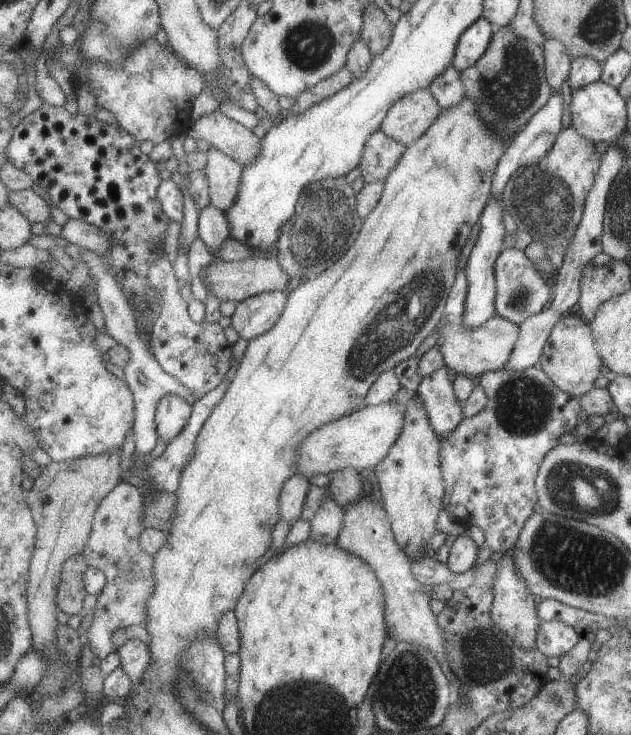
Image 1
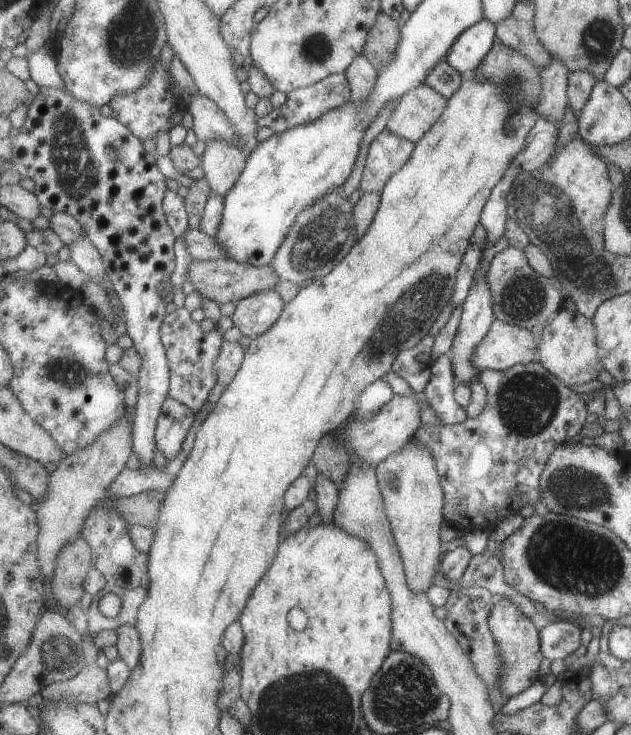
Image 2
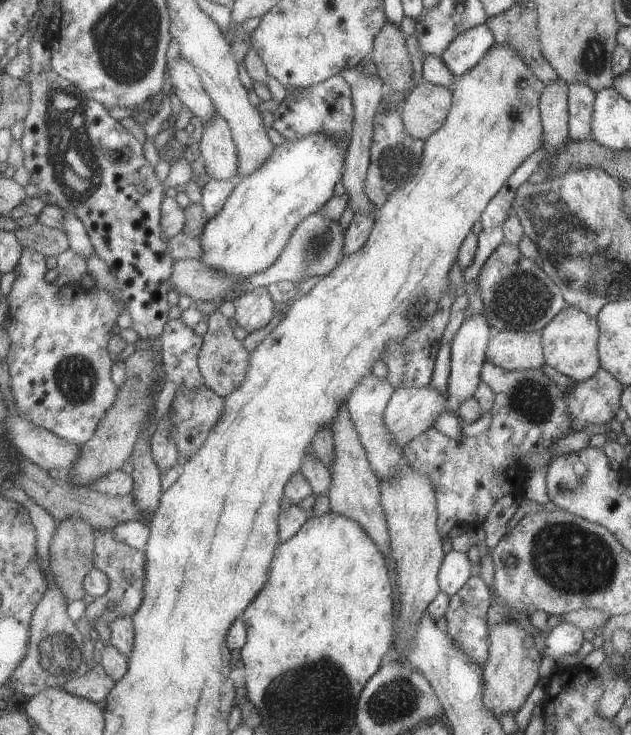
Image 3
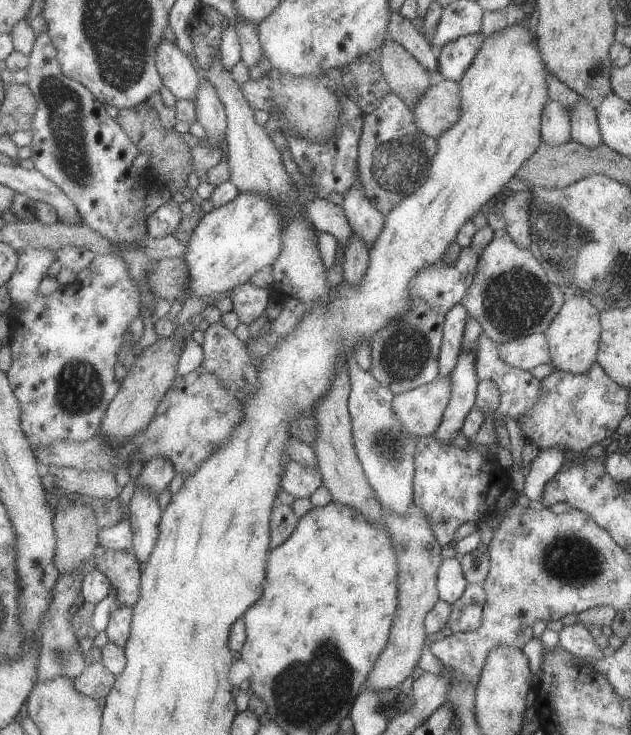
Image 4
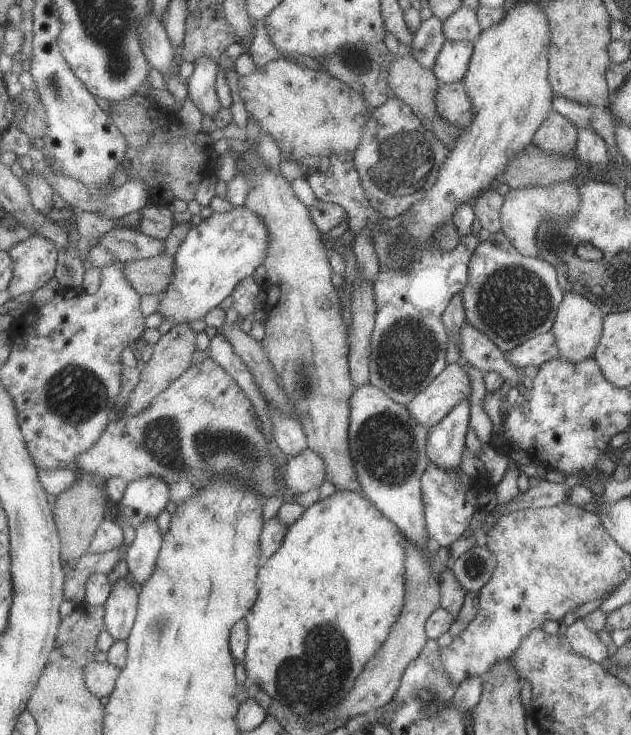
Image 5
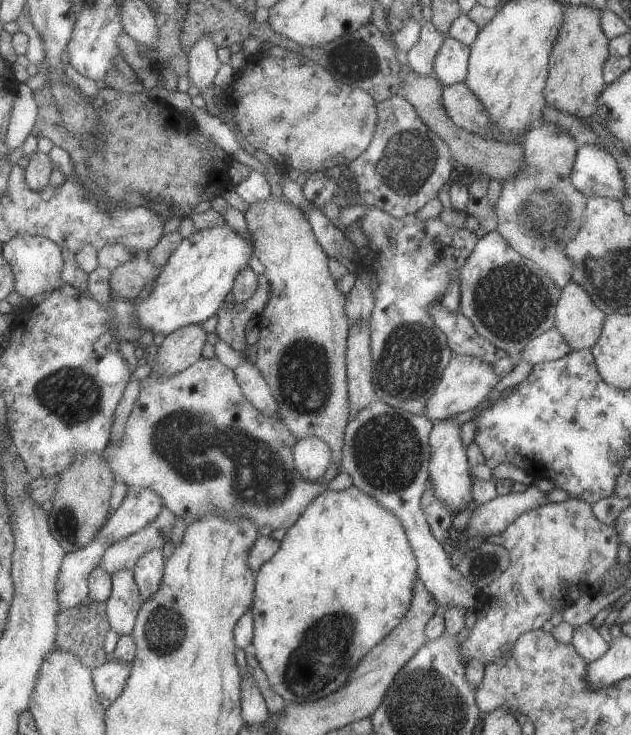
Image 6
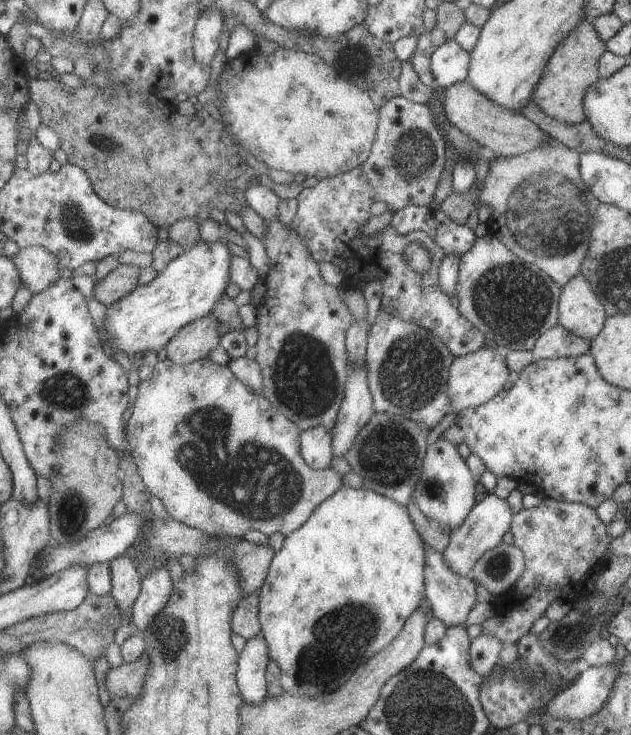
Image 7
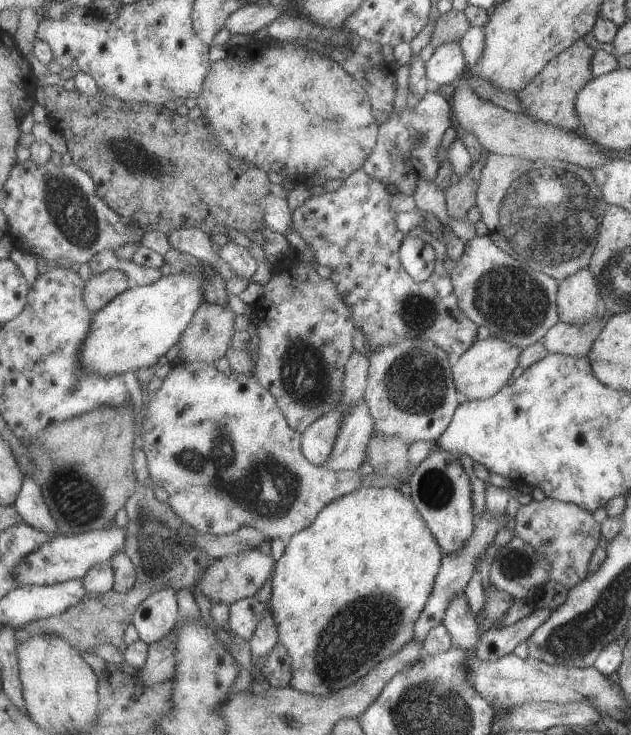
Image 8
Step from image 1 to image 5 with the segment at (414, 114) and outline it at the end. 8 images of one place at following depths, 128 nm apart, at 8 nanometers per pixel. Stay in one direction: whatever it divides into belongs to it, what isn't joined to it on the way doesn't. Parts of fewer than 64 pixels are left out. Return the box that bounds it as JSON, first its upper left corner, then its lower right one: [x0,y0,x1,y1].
[436,81,474,129]

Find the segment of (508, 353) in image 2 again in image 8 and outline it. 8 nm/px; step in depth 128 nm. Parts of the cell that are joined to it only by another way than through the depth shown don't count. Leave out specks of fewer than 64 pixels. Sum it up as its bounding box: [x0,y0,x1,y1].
[543,318,606,358]

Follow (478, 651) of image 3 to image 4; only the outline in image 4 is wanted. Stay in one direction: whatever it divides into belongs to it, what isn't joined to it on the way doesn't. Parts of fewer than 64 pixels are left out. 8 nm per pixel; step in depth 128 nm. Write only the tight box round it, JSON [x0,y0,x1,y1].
[448,585,487,633]

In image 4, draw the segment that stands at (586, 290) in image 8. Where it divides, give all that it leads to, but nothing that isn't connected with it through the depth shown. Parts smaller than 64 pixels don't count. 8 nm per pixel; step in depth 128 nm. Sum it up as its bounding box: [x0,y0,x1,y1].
[544,295,600,373]

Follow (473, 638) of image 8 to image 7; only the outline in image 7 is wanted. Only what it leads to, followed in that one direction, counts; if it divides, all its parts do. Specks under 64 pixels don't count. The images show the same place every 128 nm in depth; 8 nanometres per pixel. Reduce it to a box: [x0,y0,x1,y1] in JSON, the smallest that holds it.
[425,543,475,627]

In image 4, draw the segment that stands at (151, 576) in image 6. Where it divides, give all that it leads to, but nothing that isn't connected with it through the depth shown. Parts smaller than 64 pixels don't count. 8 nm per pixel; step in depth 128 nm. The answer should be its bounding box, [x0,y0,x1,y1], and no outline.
[130,489,164,566]

